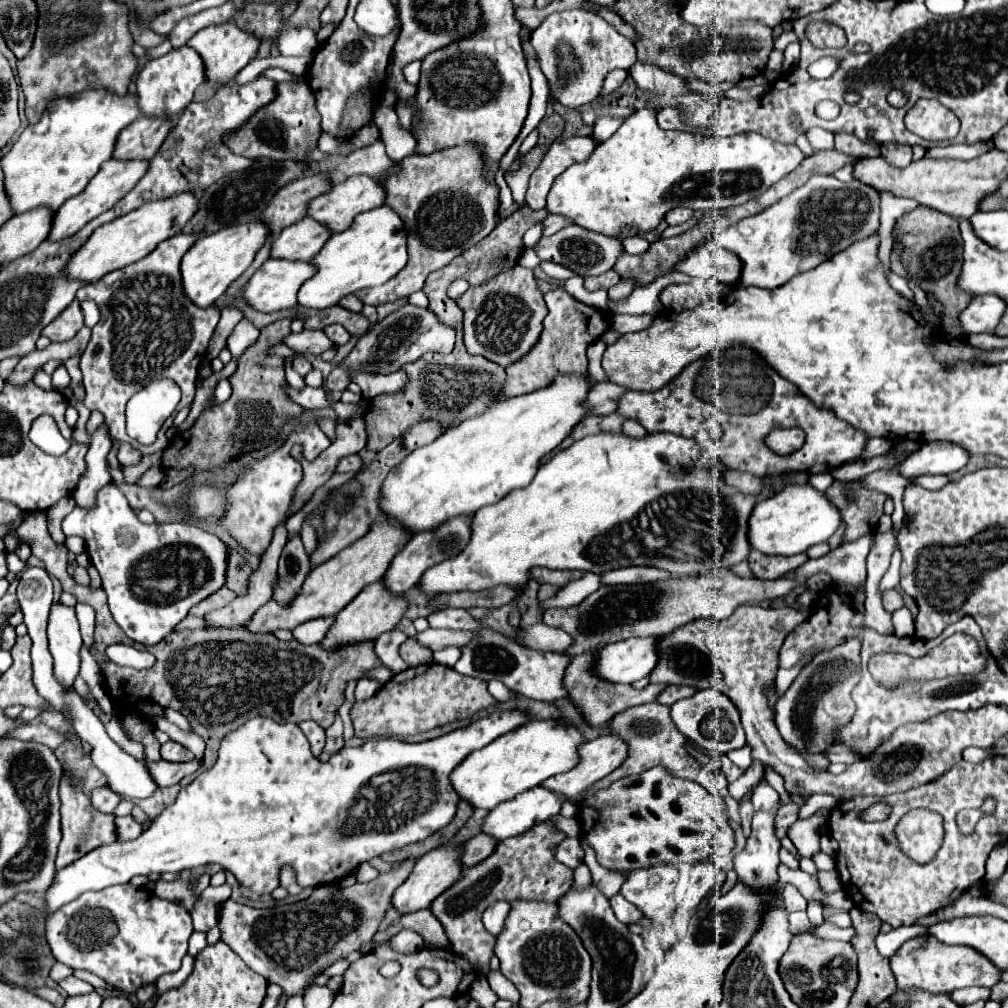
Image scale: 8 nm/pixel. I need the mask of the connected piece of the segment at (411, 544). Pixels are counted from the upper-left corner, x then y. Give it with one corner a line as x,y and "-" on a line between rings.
459,516
459,518
453,518
449,522
445,522
443,526
435,528
435,530
429,530
429,532
419,532
415,534
405,546
403,550
397,552
397,556
391,560
387,572
383,574
383,584
385,588
399,596
407,590
411,590
417,580
421,578
421,574
429,568
429,566
435,566
437,562
445,560
445,558
451,558
455,554
459,554
459,550
463,550
463,546
467,544
469,540
469,526
471,526
471,516

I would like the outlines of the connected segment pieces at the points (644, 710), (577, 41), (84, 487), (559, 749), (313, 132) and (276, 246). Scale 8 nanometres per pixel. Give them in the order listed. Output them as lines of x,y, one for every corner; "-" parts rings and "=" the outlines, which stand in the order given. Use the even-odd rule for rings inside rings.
649,702
649,704
635,706
635,708
627,708
625,712
619,712
617,716
611,718
609,732
617,734
617,736
623,736
623,740
627,742
627,758
625,758
623,766
613,770
601,782
595,782
593,788
607,786
607,784
611,784
619,778
645,772
653,766
665,766
673,776
687,778
687,780
693,780
699,772
697,760
685,748
687,738
683,738
683,734
679,734
679,730
673,726
673,720
669,716
669,706
663,706
659,702
=
573,9
569,12
565,10
565,12
549,14
541,22
541,26
533,30
531,46
535,48
541,72
545,74
545,78
551,84
553,98
565,108
579,108
583,104
595,102
603,92
603,80
605,80
607,72
615,70
615,68
627,70
637,60
635,46
629,44
629,40
623,38
615,30
615,26
605,22
595,12
585,12
583,9
-
591,40
595,44
589,44
-
561,44
571,46
575,62
579,64
579,70
575,70
573,74
561,72
561,56
559,56
559,46
=
103,424
91,436
91,446
85,456
87,470
73,492
73,500
83,510
91,510
91,506
95,506
95,498
97,498
99,490
111,482
109,464
107,464
109,450
111,450
111,440
107,436
107,426
=
563,720
529,722
515,728
481,750
473,750
453,772
451,786
459,800
469,802
473,808
493,810
499,802
511,800
517,794
539,786
549,776
571,770
577,764
577,748
583,744
579,730
567,726
=
281,82
279,86
279,98
271,102
271,106
263,106
263,110
255,112
251,116
251,122
245,122
235,130
235,134
227,134
223,138
223,144
231,148
231,152
259,160
259,158
275,158
275,160
295,160
295,162
311,162
311,156
307,150
317,144
317,138
321,136
321,116
315,108
315,96
307,82
=
305,216
303,220
283,228
279,238
271,244
271,258
287,258
287,260
311,260
321,246
327,242
331,232

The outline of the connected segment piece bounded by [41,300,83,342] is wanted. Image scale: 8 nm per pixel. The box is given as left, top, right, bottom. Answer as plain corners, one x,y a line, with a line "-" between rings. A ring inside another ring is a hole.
75,300
71,302
71,306
67,306
67,310
59,314
59,318
55,318
55,322
45,326
41,334
47,336
51,342
65,342
71,340
81,328
83,328
83,312
79,308
79,300

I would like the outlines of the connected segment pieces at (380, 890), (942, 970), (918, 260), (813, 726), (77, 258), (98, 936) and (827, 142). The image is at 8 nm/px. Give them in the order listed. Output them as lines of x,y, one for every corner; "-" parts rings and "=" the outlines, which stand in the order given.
405,860
397,870
379,874
367,884
353,884
331,892
329,886
319,886
313,894
295,904
277,904
275,908
255,910
235,900
225,900
219,910
221,940
237,952
243,962
261,974
267,982
279,984
285,996
303,996
305,988
331,964
347,954
369,944
379,928
395,888
409,876
415,860
=
923,934
907,940
891,958
891,970
897,978
897,988
923,988
929,992
953,992
967,986
995,986
1001,980
1001,970
975,948
949,946
935,936
=
917,206
909,214
901,216
893,226
893,240
901,244
901,264
907,276
915,280
925,294
931,294
941,306
941,332
947,332
949,340
961,340
961,330
957,316
969,304
971,296
957,286
957,276
963,264
963,240
959,236
959,222
953,216
931,210
927,206
=
849,640
829,652
821,652
815,660
801,670
791,688
783,698
779,698
779,706
775,712
775,722
781,736
793,744
805,760
817,768
827,770
829,762
821,756
821,752
833,744
833,728
851,720
855,712
855,704
851,700
851,690
861,678
861,642
=
177,194
167,200
143,204
141,208
99,226
89,236
89,240
71,256
71,262
67,262
67,270
61,270
61,274
67,274
67,278
83,278
83,282
89,284
117,268
125,268
147,256
159,242
179,234
195,210
197,198
193,194
=
131,884
109,886
99,892
85,892
59,908
55,914
47,916
45,922
45,938
57,962
63,962
71,968
89,970
125,994
135,994
139,988
155,984
159,976
179,970
181,960
187,956
187,940
191,932
191,916
185,908
177,906
175,902
161,900
147,888
133,888
=
811,128
805,136
807,136
807,140
809,140
809,144
813,146
815,152
833,148
833,134
823,130
823,128

